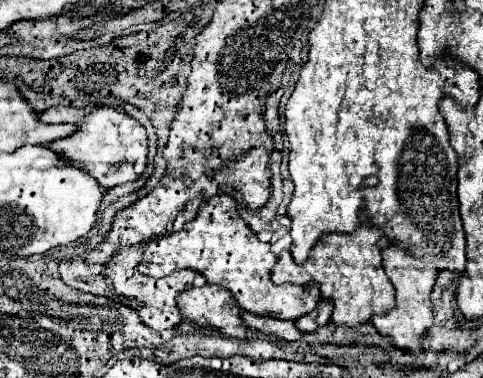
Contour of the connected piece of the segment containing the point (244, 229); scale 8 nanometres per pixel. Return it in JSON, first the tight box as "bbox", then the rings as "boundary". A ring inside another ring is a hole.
{"bbox":[139,196,321,320],"boundary":[[[213,196],[207,204],[201,206],[197,218],[187,222],[181,232],[155,238],[155,242],[151,242],[143,252],[139,270],[147,276],[163,278],[175,270],[191,268],[201,272],[209,284],[219,284],[233,292],[241,310],[259,316],[297,320],[315,310],[317,302],[321,300],[319,286],[275,286],[271,282],[271,268],[275,262],[277,256],[271,252],[271,244],[261,242],[251,232],[251,228],[237,212],[237,202],[231,196]]]}

